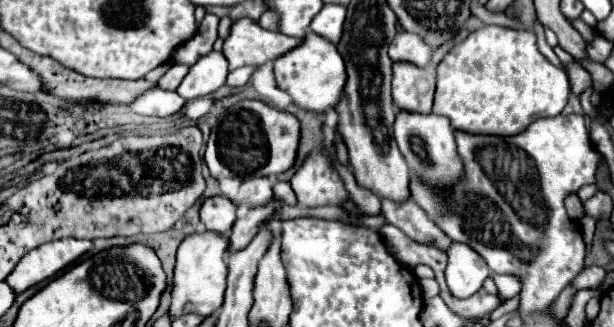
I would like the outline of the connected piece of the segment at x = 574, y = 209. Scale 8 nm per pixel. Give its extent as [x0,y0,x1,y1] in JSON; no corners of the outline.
[565,194,583,220]

